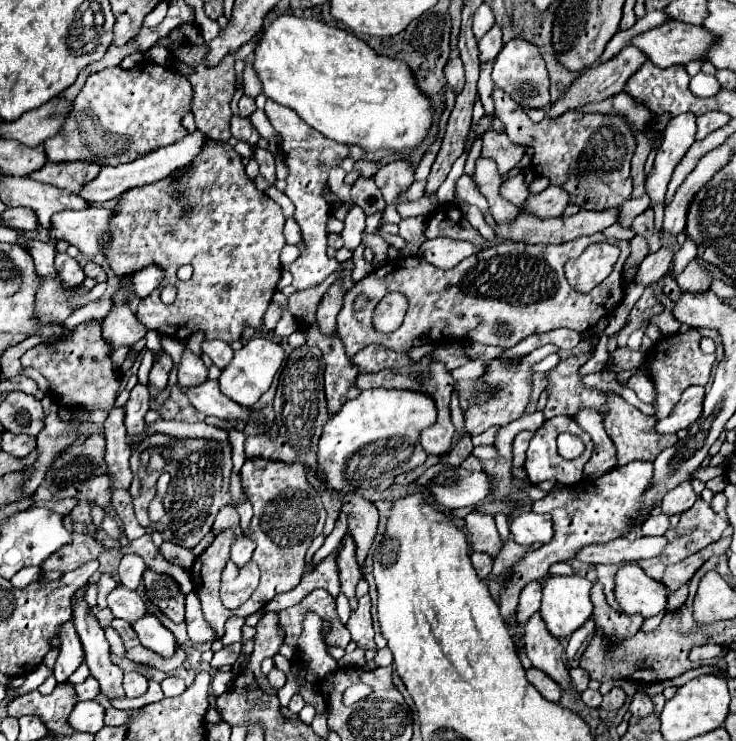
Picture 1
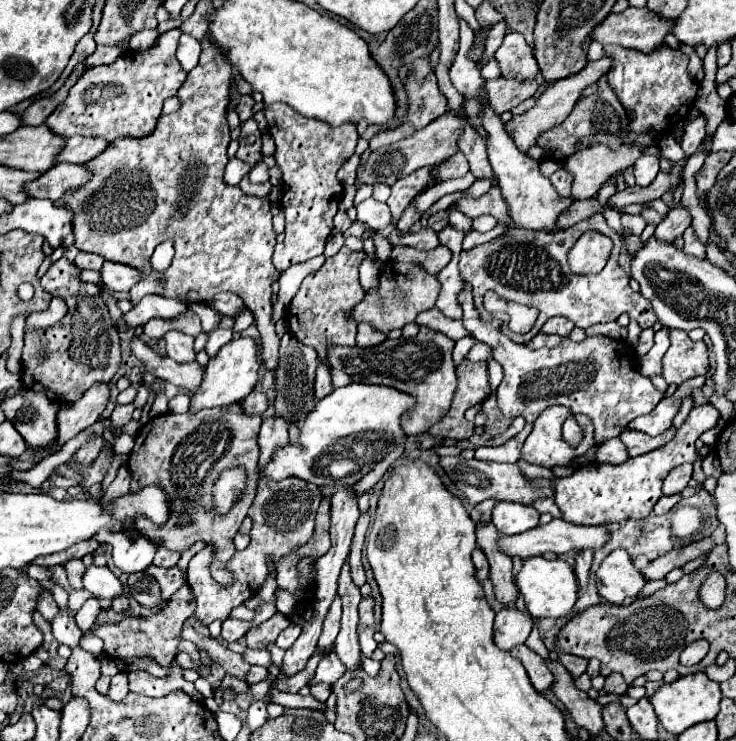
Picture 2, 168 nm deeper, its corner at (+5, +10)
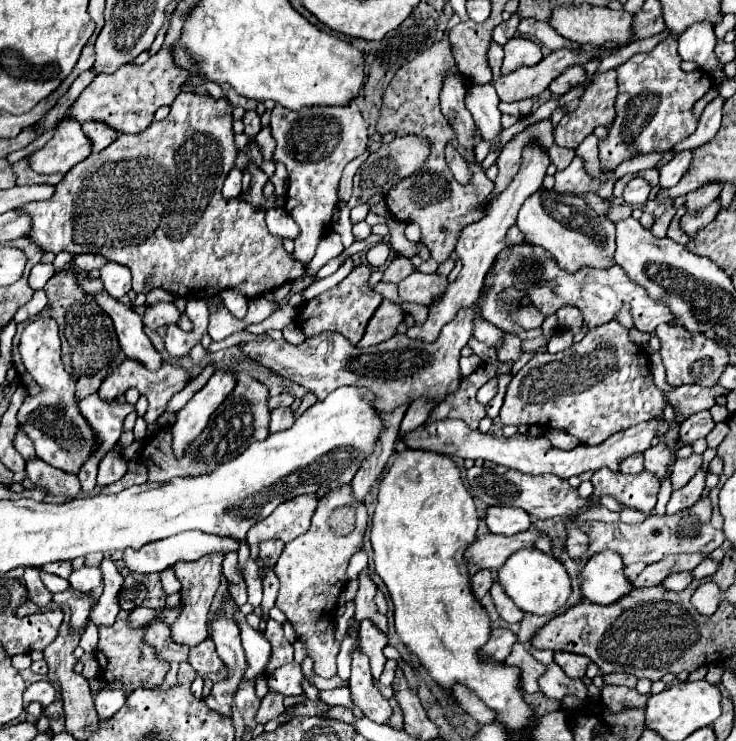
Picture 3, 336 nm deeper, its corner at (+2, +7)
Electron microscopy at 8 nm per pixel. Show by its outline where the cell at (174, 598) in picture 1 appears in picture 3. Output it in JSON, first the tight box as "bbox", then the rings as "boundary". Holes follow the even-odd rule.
{"bbox":[117,576,147,612],"boundary":[[[125,576],[125,582],[123,582],[123,586],[121,586],[119,594],[117,594],[117,602],[119,602],[121,610],[129,612],[129,610],[141,606],[145,594],[147,594],[147,588],[143,584],[135,582],[133,576]]]}

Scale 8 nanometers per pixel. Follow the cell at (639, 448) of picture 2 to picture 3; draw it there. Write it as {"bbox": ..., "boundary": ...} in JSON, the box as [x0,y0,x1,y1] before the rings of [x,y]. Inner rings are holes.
{"bbox":[643,442,675,482],"boundary":[[[659,442],[657,446],[653,446],[647,452],[643,452],[643,456],[645,456],[645,470],[651,472],[651,474],[655,474],[663,482],[663,478],[667,476],[669,464],[671,464],[671,460],[675,456],[675,452],[667,444]]]}

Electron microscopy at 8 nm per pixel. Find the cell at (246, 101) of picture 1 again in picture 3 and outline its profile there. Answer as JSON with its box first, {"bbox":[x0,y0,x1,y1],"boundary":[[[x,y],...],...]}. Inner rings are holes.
{"bbox":[243,112,261,138],"boundary":[[[245,112],[245,116],[243,116],[243,124],[245,124],[245,134],[249,136],[249,138],[255,138],[255,134],[261,130],[261,122],[259,122],[259,114],[257,112]]]}

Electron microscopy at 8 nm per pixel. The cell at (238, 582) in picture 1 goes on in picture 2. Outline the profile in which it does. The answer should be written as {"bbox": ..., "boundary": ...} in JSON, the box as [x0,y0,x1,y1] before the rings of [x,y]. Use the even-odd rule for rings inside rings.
{"bbox":[128,403,262,587],"boundary":[[[238,403],[222,409],[202,409],[200,413],[194,415],[190,411],[182,415],[166,413],[150,419],[140,429],[140,433],[136,435],[136,445],[130,453],[128,469],[134,479],[134,483],[130,479],[130,491],[132,487],[140,491],[148,485],[158,485],[168,493],[168,505],[172,505],[172,513],[164,525],[152,525],[152,521],[148,521],[146,517],[136,517],[134,521],[136,529],[142,531],[152,541],[160,541],[166,549],[178,553],[188,549],[194,541],[206,541],[216,545],[212,561],[214,567],[212,577],[224,587],[232,585],[232,573],[228,569],[228,561],[236,551],[232,545],[232,537],[236,535],[256,495],[256,469],[258,469],[256,437],[260,423],[262,423],[260,415],[244,415]],[[138,445],[144,445],[140,457],[138,457]],[[236,465],[244,465],[244,469],[248,469],[248,493],[244,493],[244,497],[240,497],[240,501],[232,505],[228,515],[212,513],[212,509],[208,509],[208,505],[212,505],[212,485],[224,469],[232,469]]]}

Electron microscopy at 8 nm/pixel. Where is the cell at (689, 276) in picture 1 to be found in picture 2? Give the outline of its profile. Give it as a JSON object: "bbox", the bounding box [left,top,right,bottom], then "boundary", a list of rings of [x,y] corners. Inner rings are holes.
{"bbox":[684,227,706,257],"boundary":[[[688,227],[688,231],[684,233],[684,253],[688,255],[696,255],[696,257],[706,257],[706,251],[702,247],[702,243],[698,241],[696,233]]]}

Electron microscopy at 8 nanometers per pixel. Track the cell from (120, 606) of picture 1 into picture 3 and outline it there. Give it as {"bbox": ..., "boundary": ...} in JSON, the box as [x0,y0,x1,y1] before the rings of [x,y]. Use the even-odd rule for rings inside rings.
{"bbox":[67,566,103,592],"boundary":[[[83,566],[79,570],[73,570],[67,582],[71,588],[75,588],[79,592],[93,592],[103,582],[103,576],[101,576],[99,568]]]}

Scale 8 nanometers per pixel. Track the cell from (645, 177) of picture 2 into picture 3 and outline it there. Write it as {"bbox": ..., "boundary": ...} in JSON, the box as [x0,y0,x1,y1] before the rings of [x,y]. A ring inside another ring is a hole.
{"bbox":[623,176,651,206],"boundary":[[[637,176],[637,178],[633,178],[633,180],[625,186],[625,190],[623,190],[623,200],[625,200],[627,204],[631,204],[631,206],[641,206],[641,204],[647,202],[649,192],[651,192],[651,186],[649,186],[641,176]]]}

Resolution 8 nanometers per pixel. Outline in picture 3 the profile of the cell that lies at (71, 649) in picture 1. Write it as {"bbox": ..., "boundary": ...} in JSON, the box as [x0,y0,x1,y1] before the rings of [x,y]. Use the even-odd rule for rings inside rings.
{"bbox":[23,566,51,608],"boundary":[[[31,566],[31,568],[25,568],[25,574],[23,574],[23,578],[25,578],[25,586],[27,586],[27,592],[29,592],[29,600],[33,600],[39,608],[43,608],[43,606],[47,606],[49,602],[51,602],[51,592],[43,586],[43,582],[41,582],[41,578],[39,578],[39,568],[35,568],[35,566]]]}

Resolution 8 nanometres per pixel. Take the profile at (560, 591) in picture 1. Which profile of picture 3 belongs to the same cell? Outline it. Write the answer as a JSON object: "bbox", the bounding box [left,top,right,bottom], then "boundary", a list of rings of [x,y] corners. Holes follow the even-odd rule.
{"bbox":[497,548,571,614],"boundary":[[[521,548],[519,552],[513,552],[497,570],[497,582],[523,612],[531,614],[555,614],[571,594],[571,580],[565,572],[565,566],[551,554],[545,554],[537,548]]]}

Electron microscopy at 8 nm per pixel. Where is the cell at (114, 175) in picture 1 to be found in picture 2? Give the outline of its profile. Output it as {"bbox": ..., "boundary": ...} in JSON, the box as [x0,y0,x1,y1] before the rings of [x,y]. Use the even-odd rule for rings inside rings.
{"bbox":[26,163,92,199],"boundary":[[[58,163],[48,173],[26,185],[26,191],[38,199],[60,199],[68,191],[76,191],[92,179],[92,173],[86,165]]]}

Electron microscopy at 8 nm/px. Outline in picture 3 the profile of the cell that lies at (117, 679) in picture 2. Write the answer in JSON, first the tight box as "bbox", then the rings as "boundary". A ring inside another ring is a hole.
{"bbox":[95,690,125,720],"boundary":[[[101,690],[95,694],[95,710],[99,720],[111,718],[121,706],[125,704],[125,692],[123,690]]]}

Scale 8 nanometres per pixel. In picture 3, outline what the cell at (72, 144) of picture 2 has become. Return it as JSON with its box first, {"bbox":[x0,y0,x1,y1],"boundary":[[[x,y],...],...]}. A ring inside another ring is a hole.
{"bbox":[83,120,119,152],"boundary":[[[95,120],[83,124],[83,130],[91,138],[91,142],[93,142],[93,152],[101,152],[111,142],[115,142],[115,138],[119,136],[109,124],[101,124],[101,122],[95,122]]]}

